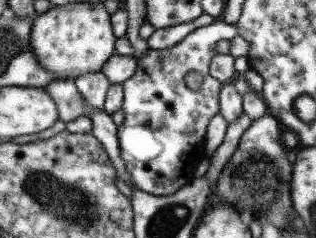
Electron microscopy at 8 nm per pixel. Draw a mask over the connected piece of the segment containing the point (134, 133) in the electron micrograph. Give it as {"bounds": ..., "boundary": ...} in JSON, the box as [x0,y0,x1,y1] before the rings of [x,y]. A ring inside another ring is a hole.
{"bounds":[119,19,237,196],"boundary":[[[218,19],[209,26],[197,28],[183,37],[183,40],[165,50],[149,50],[138,60],[136,73],[124,82],[124,123],[119,127],[121,152],[135,187],[155,196],[174,195],[194,178],[193,171],[203,156],[203,136],[209,118],[217,114],[217,92],[221,83],[207,74],[209,60],[213,56],[213,46],[219,40],[237,35],[237,29]],[[189,71],[198,72],[202,83],[197,91],[192,91],[183,83],[183,76]]]}

